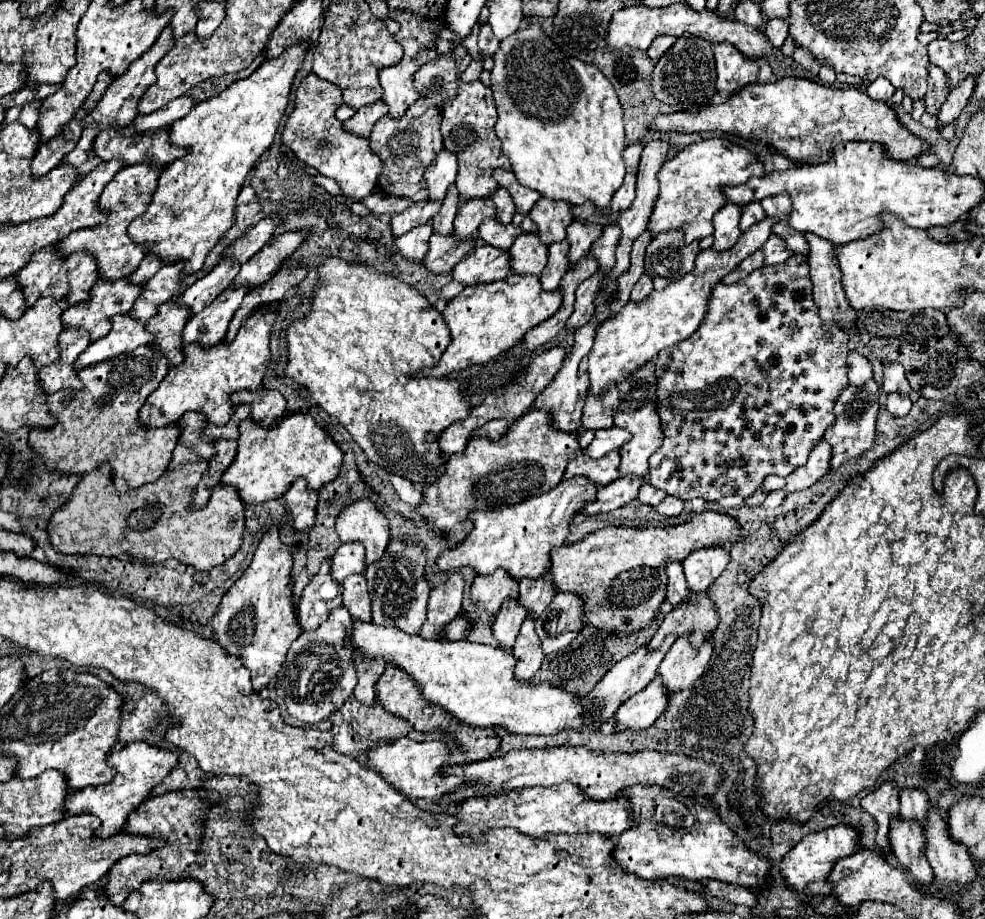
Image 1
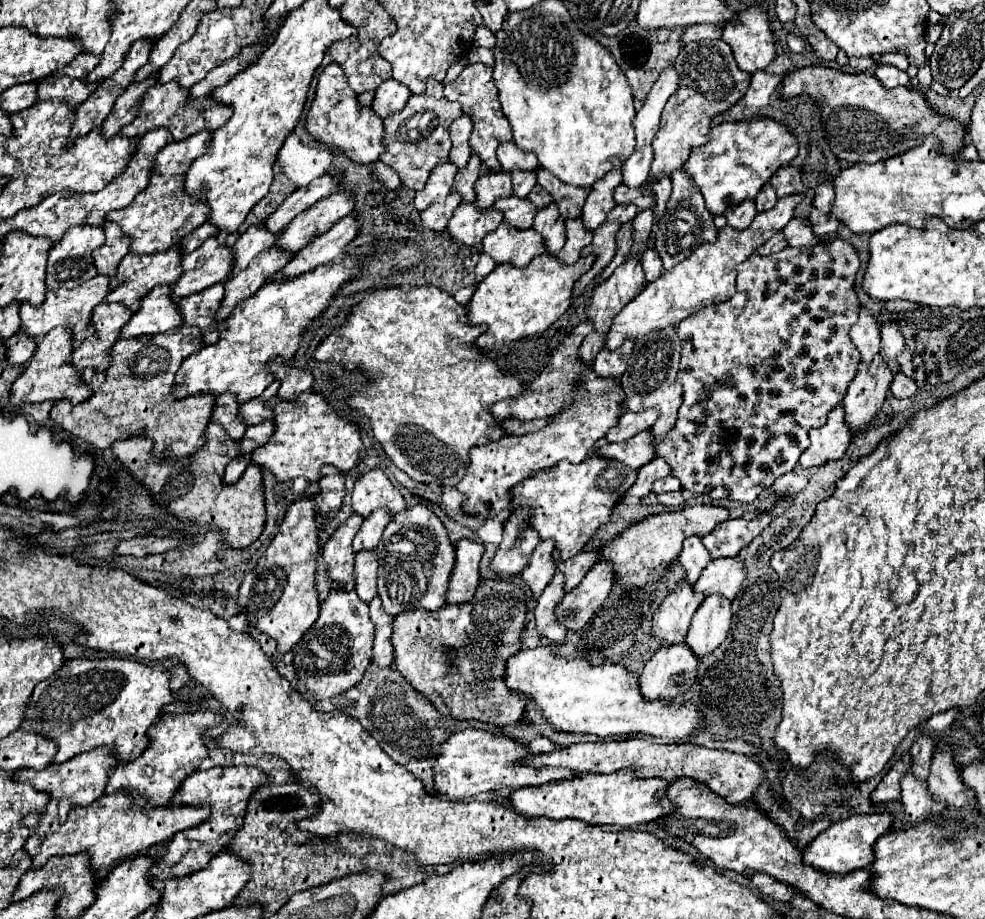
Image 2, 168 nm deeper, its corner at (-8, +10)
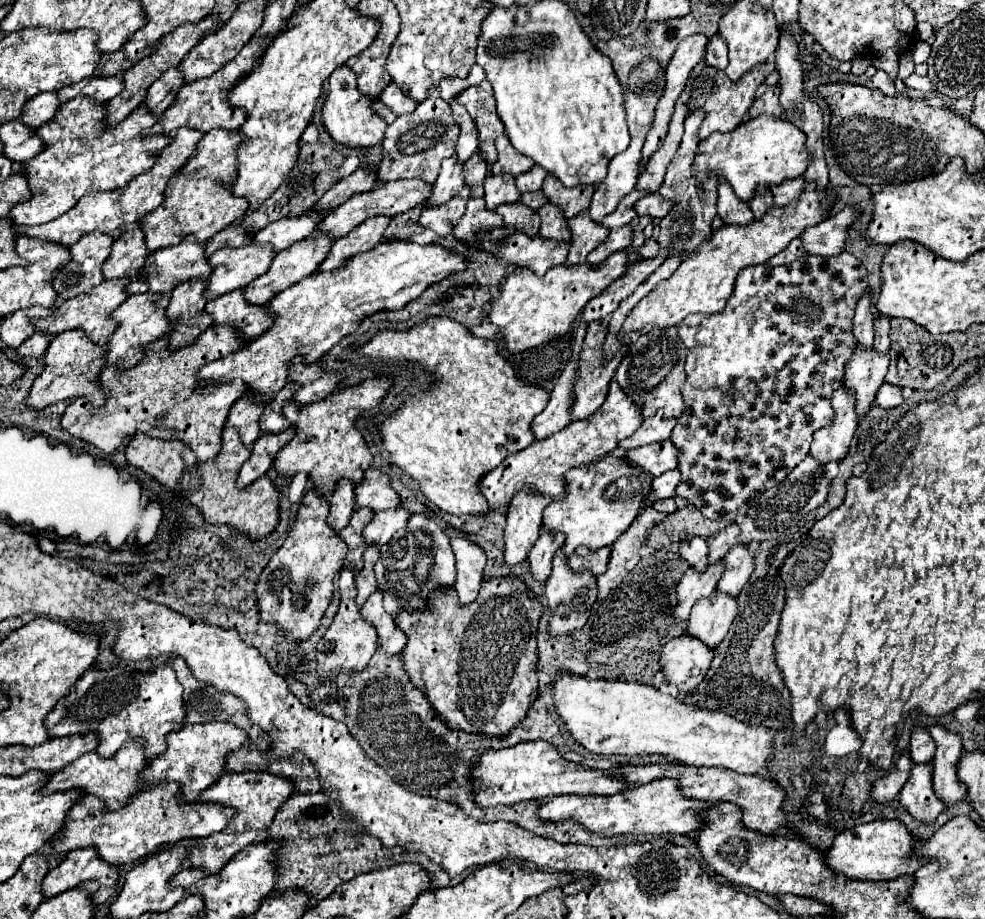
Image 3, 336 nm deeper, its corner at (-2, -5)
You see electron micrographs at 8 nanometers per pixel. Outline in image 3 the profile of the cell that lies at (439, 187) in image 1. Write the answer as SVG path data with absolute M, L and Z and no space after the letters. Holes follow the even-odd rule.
M450 104L452 112L454 112L454 120L460 126L460 136L456 142L456 156L458 162L464 164L466 160L470 160L470 156L476 152L478 148L478 136L476 136L476 124L468 118L466 110L460 104Z

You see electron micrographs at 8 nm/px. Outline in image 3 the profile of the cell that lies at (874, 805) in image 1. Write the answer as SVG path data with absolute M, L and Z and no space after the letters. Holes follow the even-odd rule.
M902 754L902 758L898 760L896 768L888 776L880 778L874 784L874 788L872 788L872 800L880 802L880 804L886 804L886 802L894 800L898 796L900 788L904 786L904 782L908 780L910 770L912 770L912 760L910 760L908 754Z

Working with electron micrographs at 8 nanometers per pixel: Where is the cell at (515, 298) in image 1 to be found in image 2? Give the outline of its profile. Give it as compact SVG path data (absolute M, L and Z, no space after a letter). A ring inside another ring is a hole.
M552 253L538 255L526 267L498 265L488 277L478 283L478 289L468 305L468 319L472 325L486 325L488 331L478 337L478 349L500 349L522 337L546 331L572 305L576 281L594 265L594 255L580 257L572 265L560 265Z

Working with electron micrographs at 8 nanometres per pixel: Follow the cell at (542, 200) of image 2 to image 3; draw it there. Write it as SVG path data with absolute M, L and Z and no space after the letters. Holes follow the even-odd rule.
M526 192L526 194L522 194L522 198L520 198L528 208L532 208L532 210L538 210L538 208L542 208L542 204L546 204L548 200L542 196L542 192Z

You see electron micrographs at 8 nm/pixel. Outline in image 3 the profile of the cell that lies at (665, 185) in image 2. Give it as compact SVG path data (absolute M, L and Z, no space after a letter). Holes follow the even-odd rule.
M698 64L694 70L692 70L692 76L688 80L688 86L684 88L676 108L674 108L674 114L672 114L672 120L670 120L670 128L668 128L668 134L666 134L666 140L662 142L662 148L658 154L654 154L654 160L650 160L650 168L646 168L646 172L642 172L642 176L638 176L638 182L636 182L636 190L644 190L644 192L650 192L650 194L656 194L660 190L660 184L664 182L664 174L666 174L666 168L672 160L672 156L676 154L678 150L678 144L680 144L680 138L682 138L682 132L684 132L684 118L686 118L686 110L682 108L684 100L686 100L686 92L690 90L690 84L692 84L692 78L698 74L698 70L702 70L706 64Z

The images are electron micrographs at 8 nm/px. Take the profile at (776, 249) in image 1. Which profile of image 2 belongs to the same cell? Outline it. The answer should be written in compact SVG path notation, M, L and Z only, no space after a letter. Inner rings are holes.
M796 217L784 227L784 235L788 237L790 247L806 247L806 245L820 243L816 233L812 233L812 225L808 225L808 221L796 219Z

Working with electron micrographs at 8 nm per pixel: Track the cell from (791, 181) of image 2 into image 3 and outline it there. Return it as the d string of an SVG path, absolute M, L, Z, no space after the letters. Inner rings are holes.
M784 180L782 184L774 186L772 196L776 206L788 206L794 200L794 180Z

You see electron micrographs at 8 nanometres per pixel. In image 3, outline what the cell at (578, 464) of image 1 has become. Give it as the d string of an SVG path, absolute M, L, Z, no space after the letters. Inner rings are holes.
M662 440L662 442L652 442L646 446L632 448L626 452L622 460L642 468L652 476L660 476L676 468L676 454L678 450L674 448L674 444L670 444L670 440Z

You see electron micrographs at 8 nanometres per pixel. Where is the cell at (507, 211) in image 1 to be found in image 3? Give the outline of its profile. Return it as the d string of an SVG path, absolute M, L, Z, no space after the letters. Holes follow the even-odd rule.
M534 166L530 172L524 172L522 176L516 178L516 188L518 188L520 194L524 194L524 192L538 192L544 178L546 178L546 172L542 172L542 168Z

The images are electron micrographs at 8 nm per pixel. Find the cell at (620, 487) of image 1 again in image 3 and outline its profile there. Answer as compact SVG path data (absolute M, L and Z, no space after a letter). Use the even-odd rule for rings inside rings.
M670 470L670 472L654 478L652 480L652 492L646 498L646 504L652 504L652 502L662 500L662 498L672 498L678 482L680 482L680 472L678 470Z

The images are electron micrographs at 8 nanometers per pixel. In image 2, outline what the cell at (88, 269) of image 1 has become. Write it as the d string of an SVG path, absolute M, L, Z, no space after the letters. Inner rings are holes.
M108 221L104 225L104 233L106 233L106 243L104 243L104 247L100 247L92 253L92 259L94 259L98 273L104 273L112 279L110 289L116 289L116 285L120 283L120 281L116 281L116 265L120 265L122 257L130 251L132 239L126 233L122 233L120 225L116 225L112 221Z

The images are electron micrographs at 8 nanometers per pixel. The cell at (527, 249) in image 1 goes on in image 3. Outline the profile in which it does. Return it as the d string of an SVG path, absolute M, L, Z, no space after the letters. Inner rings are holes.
M544 204L540 210L540 238L546 240L556 240L556 242L568 242L570 240L570 230L566 228L566 218L562 216L562 212L558 212L558 208L554 208L554 204Z

